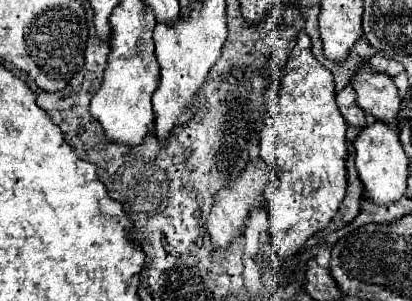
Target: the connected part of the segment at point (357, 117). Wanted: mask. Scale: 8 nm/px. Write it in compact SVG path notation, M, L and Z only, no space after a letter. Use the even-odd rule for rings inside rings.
M351 106L351 108L341 108L341 114L343 118L347 120L349 126L355 126L355 128L363 128L365 126L365 114L359 106Z

